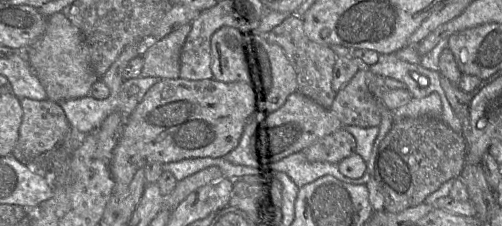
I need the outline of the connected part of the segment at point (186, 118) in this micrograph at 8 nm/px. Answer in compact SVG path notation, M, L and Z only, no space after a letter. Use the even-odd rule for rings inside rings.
M182 78L160 79L147 91L142 101L138 104L132 114L125 120L121 135L115 148L113 149L112 157L110 160L110 171L115 181L114 193L121 194L125 192L129 187L137 169L144 167L148 162L159 162L161 164L167 164L185 159L224 158L236 147L243 122L246 117L254 110L254 91L249 85L245 83L220 82L213 78L205 80L187 80Z

